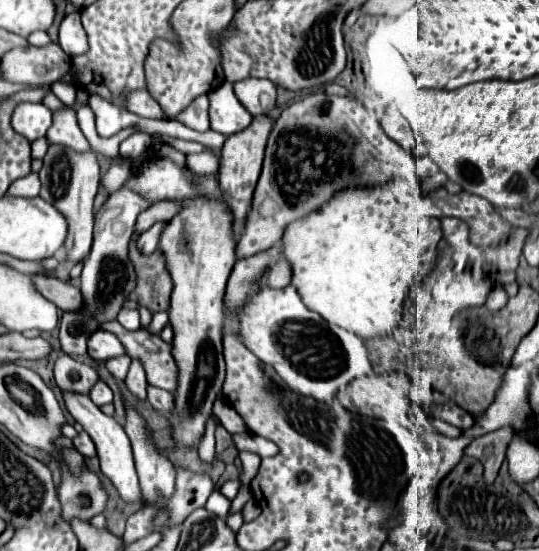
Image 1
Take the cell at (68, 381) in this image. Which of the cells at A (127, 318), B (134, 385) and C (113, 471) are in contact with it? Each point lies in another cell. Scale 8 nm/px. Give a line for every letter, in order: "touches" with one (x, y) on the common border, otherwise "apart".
A: apart
B: apart
C: touches (76, 394)

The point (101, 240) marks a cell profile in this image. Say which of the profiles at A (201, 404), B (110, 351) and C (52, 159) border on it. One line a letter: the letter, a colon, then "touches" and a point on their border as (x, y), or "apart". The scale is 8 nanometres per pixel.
A: touches (141, 194)
B: touches (90, 338)
C: touches (92, 238)

